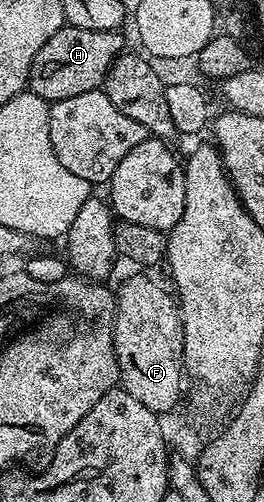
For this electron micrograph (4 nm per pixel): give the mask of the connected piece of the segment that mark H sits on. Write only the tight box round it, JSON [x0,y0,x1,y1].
[28,25,126,104]

